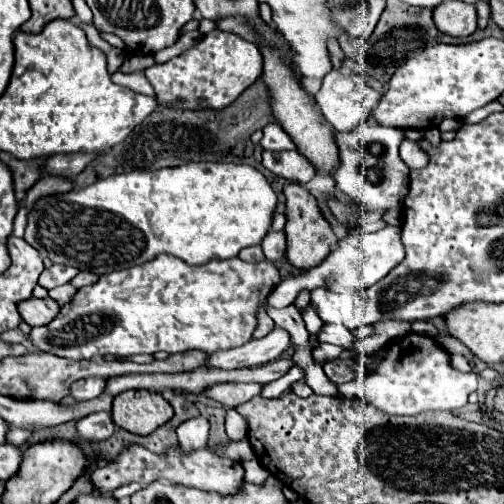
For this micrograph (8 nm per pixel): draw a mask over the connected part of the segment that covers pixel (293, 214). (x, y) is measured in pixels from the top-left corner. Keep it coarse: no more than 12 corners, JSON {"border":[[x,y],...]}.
{"border":[[285,184],[287,260],[313,268],[337,244],[315,196]]}

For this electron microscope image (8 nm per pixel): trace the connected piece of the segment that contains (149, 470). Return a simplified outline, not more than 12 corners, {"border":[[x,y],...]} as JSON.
{"border":[[129,444],[91,474],[111,492],[129,482],[233,494],[239,462],[179,444],[155,454]]}

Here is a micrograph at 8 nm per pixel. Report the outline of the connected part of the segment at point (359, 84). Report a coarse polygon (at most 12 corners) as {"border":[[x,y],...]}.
{"border":[[331,70],[315,102],[341,132],[355,130],[381,94],[359,74]]}

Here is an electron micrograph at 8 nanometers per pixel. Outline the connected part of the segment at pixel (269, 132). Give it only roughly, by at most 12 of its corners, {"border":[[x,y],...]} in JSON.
{"border":[[279,124],[263,128],[263,150],[295,150]]}

